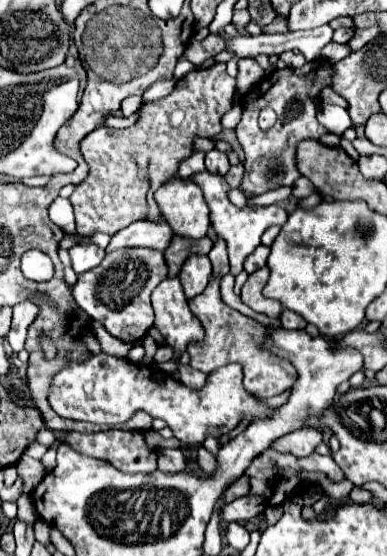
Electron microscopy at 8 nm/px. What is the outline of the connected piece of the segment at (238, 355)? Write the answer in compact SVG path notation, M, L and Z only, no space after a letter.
M213 278L209 286L193 300L189 300L191 312L201 320L201 326L205 328L203 342L193 342L187 352L191 356L191 368L201 370L205 374L211 374L213 370L219 370L227 364L241 364L243 366L243 386L247 392L255 396L277 396L285 390L289 390L295 382L295 368L281 358L275 358L273 354L267 354L255 346L255 338L263 338L263 330L255 330L255 322L241 312L229 308L221 296L219 296L219 280Z

